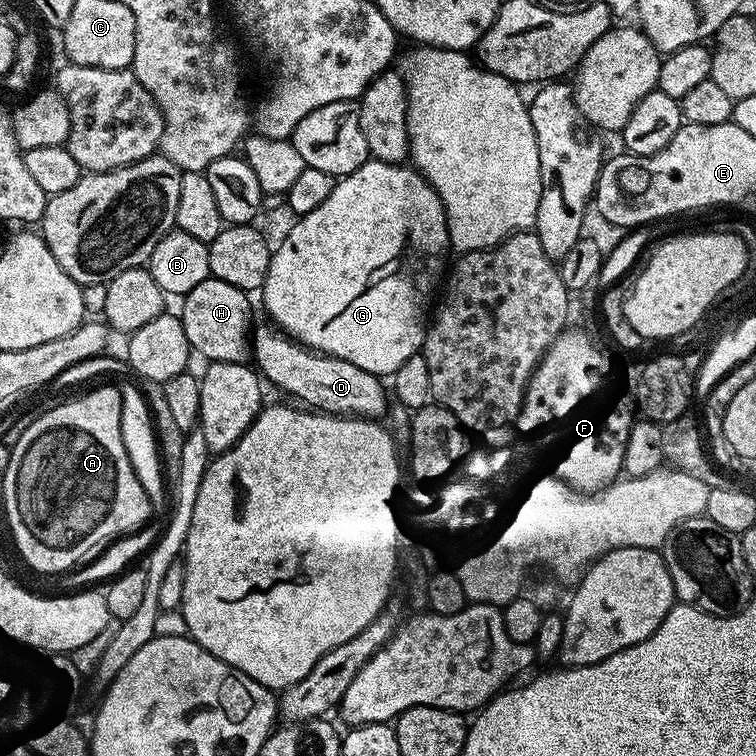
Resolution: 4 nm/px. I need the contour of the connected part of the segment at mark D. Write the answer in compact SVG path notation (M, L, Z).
M267 327L257 332L255 329L250 336L251 359L256 359L254 367L267 383L269 380L274 387L293 396L296 399L293 401L330 416L380 418L387 413L390 396L384 393L385 381L381 377L370 374L370 370L362 370L362 366L354 366L354 362L299 344L275 327Z

